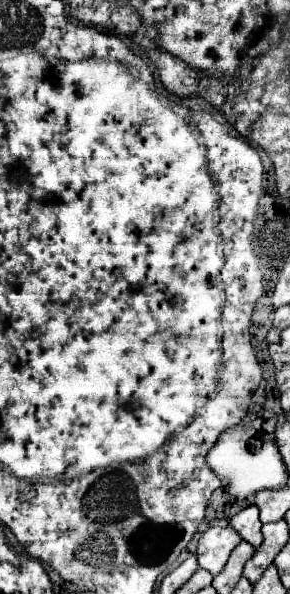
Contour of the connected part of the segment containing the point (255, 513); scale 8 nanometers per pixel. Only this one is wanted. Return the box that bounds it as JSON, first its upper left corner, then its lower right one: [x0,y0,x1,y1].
[231,505,263,547]

